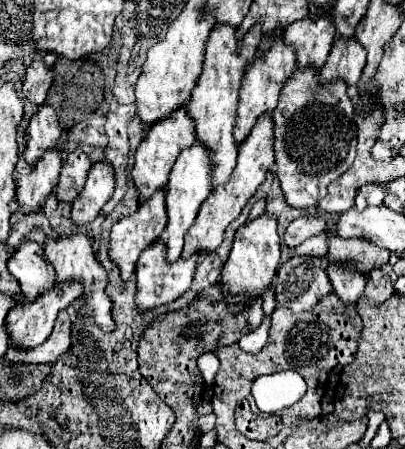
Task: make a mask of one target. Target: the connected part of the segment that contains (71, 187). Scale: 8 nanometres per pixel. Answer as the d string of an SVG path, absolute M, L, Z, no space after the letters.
M80 149L72 151L62 165L60 181L58 181L56 191L54 191L56 199L72 203L78 197L78 193L82 191L90 167L92 167L92 163L84 151L80 151Z

